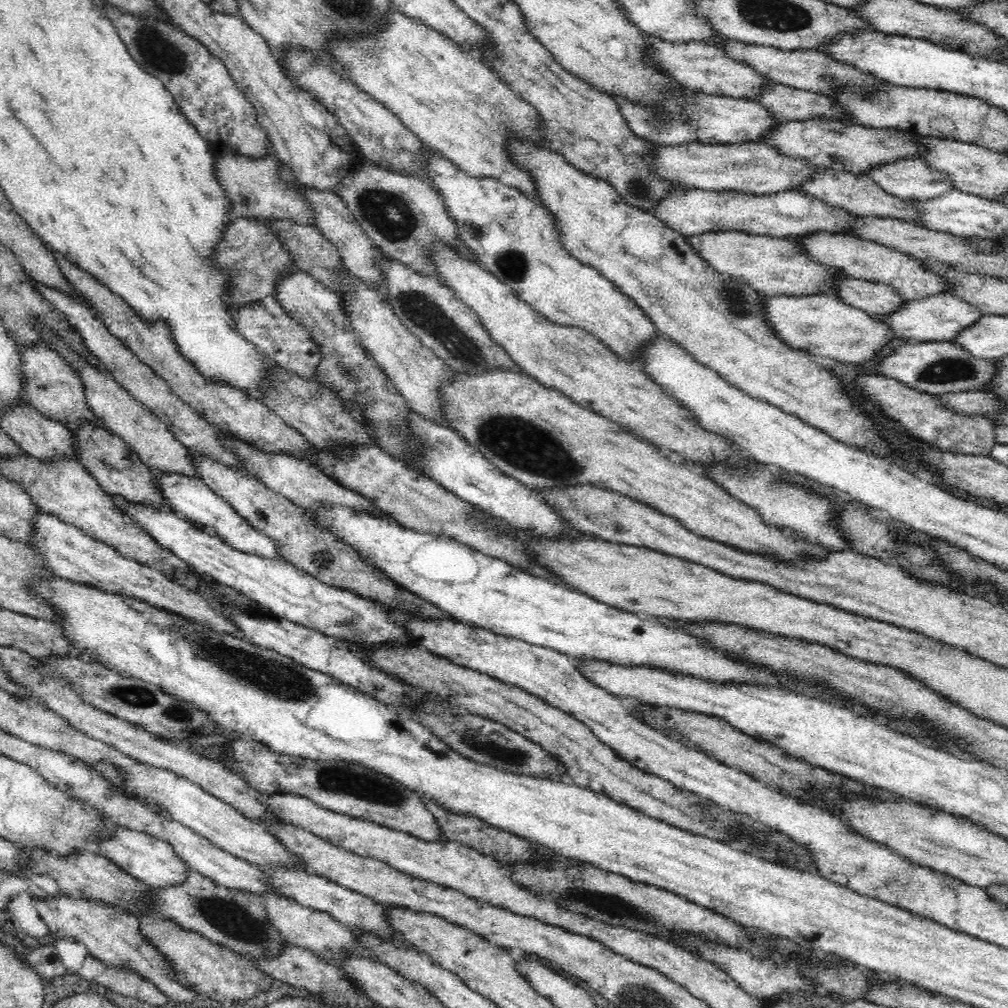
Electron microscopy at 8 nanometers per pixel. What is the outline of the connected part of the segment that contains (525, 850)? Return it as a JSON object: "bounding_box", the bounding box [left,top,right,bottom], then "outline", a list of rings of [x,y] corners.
{"bounding_box":[424,799,548,862],"outline":[[[424,799],[425,806],[434,815],[436,823],[440,825],[442,836],[447,841],[454,841],[470,848],[476,849],[478,852],[484,853],[485,855],[493,854],[495,858],[499,860],[509,860],[509,862],[526,862],[526,860],[532,860],[530,854],[532,850],[537,850],[539,854],[548,854],[548,850],[544,845],[539,845],[536,842],[529,841],[522,837],[518,837],[510,832],[506,832],[500,828],[492,827],[492,825],[472,816],[454,814],[450,811],[446,811],[444,807],[438,805],[436,801],[430,799]]]}

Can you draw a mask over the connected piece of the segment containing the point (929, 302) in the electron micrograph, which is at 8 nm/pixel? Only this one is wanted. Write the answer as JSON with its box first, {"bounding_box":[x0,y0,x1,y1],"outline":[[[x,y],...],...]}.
{"bounding_box":[876,293,983,342],"outline":[[[938,293],[926,296],[922,300],[903,301],[902,306],[898,310],[876,315],[876,319],[880,323],[884,323],[889,334],[892,334],[896,338],[910,342],[942,342],[952,341],[952,338],[958,336],[958,332],[962,328],[968,328],[970,324],[974,324],[982,315],[983,313],[970,305],[970,303],[962,301],[958,297],[954,297],[954,295],[948,293]]]}

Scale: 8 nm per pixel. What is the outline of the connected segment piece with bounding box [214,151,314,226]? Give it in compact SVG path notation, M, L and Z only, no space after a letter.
M220 151L214 154L214 175L226 193L228 201L233 206L234 216L247 219L259 218L289 218L298 224L314 224L310 215L310 209L302 197L300 191L294 187L284 185L278 179L276 159L274 157L252 158L237 152L221 154Z

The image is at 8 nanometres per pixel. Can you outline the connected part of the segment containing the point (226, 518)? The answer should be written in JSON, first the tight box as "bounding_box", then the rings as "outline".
{"bounding_box":[148,467,288,563],"outline":[[[148,467],[148,469],[154,475],[153,484],[161,490],[161,498],[163,498],[164,504],[179,518],[188,520],[196,527],[216,533],[227,546],[237,552],[258,556],[262,560],[288,563],[282,557],[282,551],[278,547],[277,540],[254,528],[246,519],[242,519],[242,516],[226,500],[223,500],[212,489],[208,488],[202,479],[179,472],[167,472],[167,470],[157,470],[157,468],[151,467]]]}

